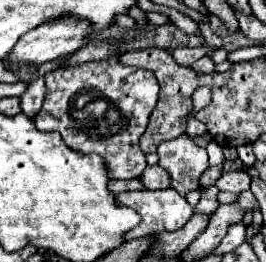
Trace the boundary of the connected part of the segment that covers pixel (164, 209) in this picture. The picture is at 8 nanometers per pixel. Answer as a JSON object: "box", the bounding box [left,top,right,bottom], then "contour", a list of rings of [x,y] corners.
{"box":[116,189,194,241],"contour":[[[174,189],[126,191],[126,193],[118,193],[116,199],[120,205],[132,207],[142,217],[140,225],[126,233],[126,241],[180,229],[194,215],[194,207]]]}

